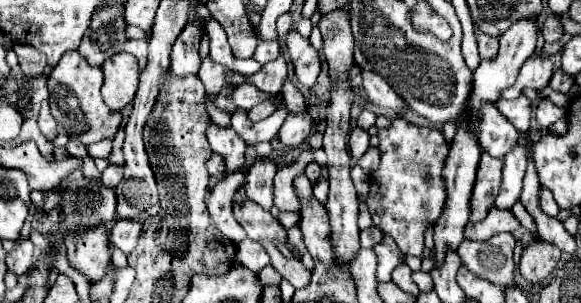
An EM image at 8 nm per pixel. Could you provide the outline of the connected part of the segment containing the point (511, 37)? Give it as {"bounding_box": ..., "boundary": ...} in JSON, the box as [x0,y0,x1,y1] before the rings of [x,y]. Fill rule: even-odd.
{"bounding_box":[469,20,537,114],"boundary":[[[521,20],[521,22],[515,22],[503,36],[501,36],[501,46],[499,46],[499,52],[497,52],[497,58],[491,58],[491,60],[481,60],[479,68],[475,70],[473,74],[473,90],[469,92],[469,110],[475,110],[477,114],[477,108],[481,108],[481,102],[497,102],[501,98],[501,92],[509,86],[513,86],[513,82],[517,80],[517,74],[519,74],[519,68],[523,66],[523,62],[533,56],[535,52],[535,44],[537,44],[537,28],[535,28],[535,22],[533,20]]]}

